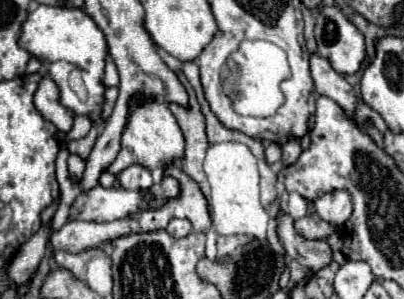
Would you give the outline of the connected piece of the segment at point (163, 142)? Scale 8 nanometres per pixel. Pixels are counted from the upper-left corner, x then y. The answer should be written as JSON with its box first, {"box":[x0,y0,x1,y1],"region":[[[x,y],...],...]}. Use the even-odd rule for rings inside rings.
{"box":[108,95,184,175],"region":[[[136,95],[130,99],[130,119],[126,123],[126,131],[122,133],[122,149],[116,157],[116,161],[108,167],[110,173],[118,175],[124,167],[132,163],[140,163],[146,169],[154,169],[158,165],[166,167],[170,159],[178,157],[182,159],[184,153],[184,137],[182,131],[170,113],[166,101],[162,99],[142,99],[142,95]]]}

